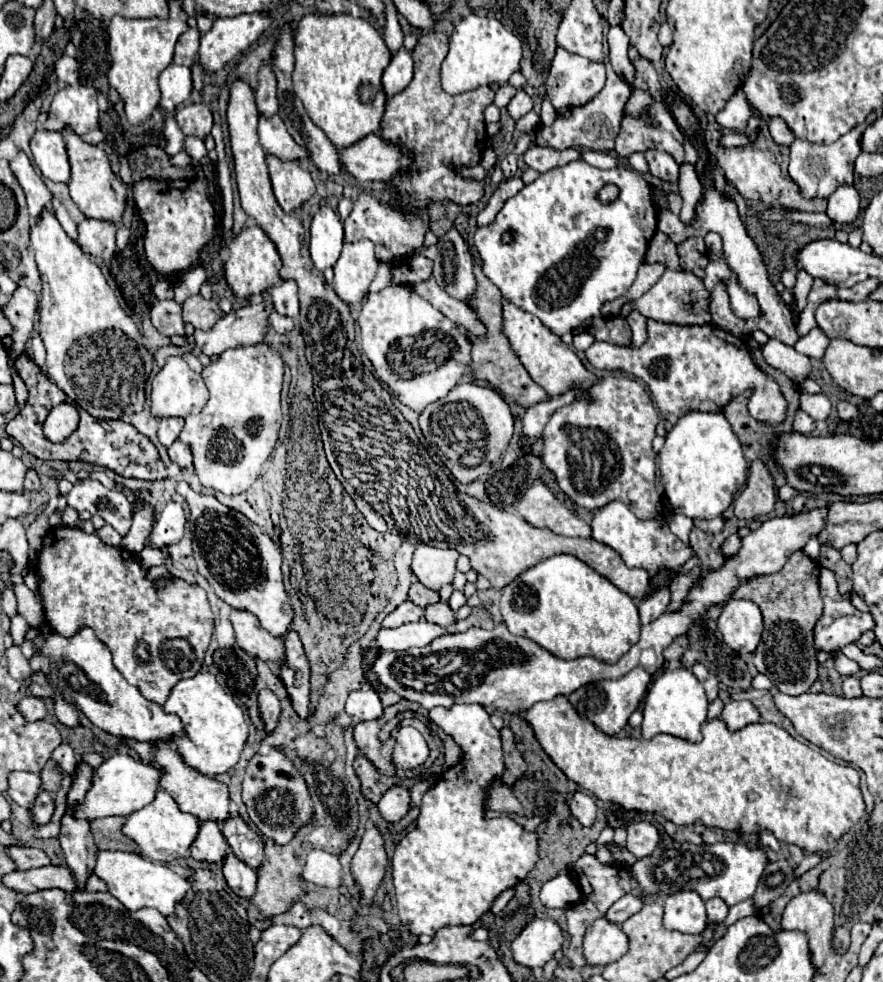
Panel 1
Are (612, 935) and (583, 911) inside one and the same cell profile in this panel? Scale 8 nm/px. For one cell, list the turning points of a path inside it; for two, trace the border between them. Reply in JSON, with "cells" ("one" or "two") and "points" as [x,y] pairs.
{"cells":"two","points":[[587,965],[582,948],[584,934],[587,932],[590,924],[603,917]]}

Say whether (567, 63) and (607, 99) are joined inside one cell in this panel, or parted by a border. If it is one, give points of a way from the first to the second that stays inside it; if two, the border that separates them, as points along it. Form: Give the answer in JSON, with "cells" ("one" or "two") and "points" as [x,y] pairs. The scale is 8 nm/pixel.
{"cells":"two","points":[[569,111],[574,106],[587,104],[604,88],[606,81],[604,63]]}

